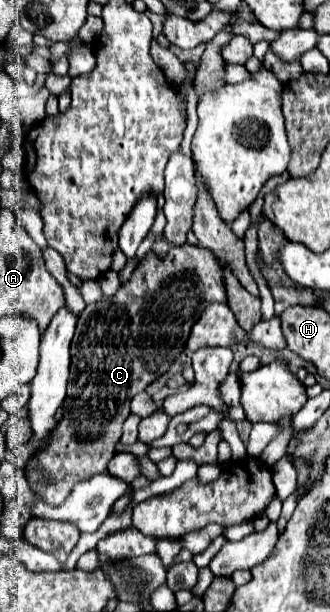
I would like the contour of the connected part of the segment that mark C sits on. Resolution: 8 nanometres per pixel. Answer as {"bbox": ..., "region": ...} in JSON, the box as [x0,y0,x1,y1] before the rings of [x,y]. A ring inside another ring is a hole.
{"bbox":[28,244,226,506],"region":[[[190,244],[170,246],[170,252],[164,260],[156,258],[154,254],[148,254],[134,270],[132,278],[112,296],[112,302],[114,304],[94,302],[86,306],[84,312],[80,314],[70,346],[72,364],[70,364],[68,396],[64,402],[66,414],[58,424],[50,444],[34,456],[28,468],[30,480],[38,480],[40,474],[46,474],[54,480],[42,490],[46,502],[52,506],[60,506],[62,500],[68,498],[76,482],[106,472],[108,462],[116,454],[114,446],[120,440],[122,424],[130,414],[130,400],[134,398],[134,394],[142,392],[148,384],[154,382],[154,378],[160,378],[176,360],[176,356],[182,354],[182,350],[186,348],[190,328],[200,318],[202,310],[212,302],[226,302],[222,266],[214,258],[214,254],[210,254],[210,250],[206,248]]]}

